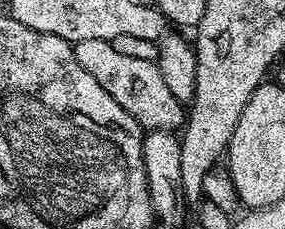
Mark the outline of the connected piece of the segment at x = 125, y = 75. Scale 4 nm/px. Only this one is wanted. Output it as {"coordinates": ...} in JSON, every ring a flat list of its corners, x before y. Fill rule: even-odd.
{"coordinates":[[79,40,73,43,75,60,146,131,173,132,184,123,186,107,167,88,156,62,135,60,115,52,107,40],[177,126,177,127,176,127]]}

